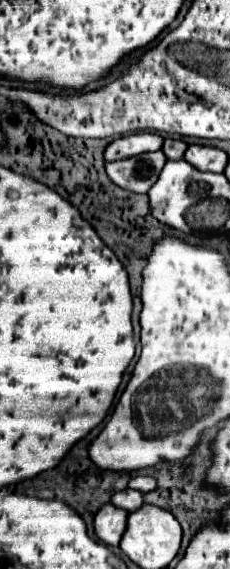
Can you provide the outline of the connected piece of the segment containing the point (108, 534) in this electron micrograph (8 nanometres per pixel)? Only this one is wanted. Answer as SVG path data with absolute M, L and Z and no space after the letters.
M110 503L102 505L94 517L94 533L96 537L112 547L118 547L124 531L126 531L126 511L118 509Z

